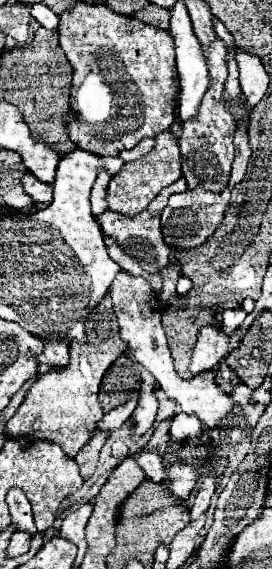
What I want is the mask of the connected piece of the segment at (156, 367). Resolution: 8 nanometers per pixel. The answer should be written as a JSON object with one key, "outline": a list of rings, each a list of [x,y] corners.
{"outline":[[[119,272],[115,276],[109,292],[111,292],[113,308],[115,308],[115,314],[119,320],[119,334],[127,342],[135,360],[153,374],[153,378],[157,380],[161,390],[167,394],[167,398],[171,402],[175,402],[179,412],[197,414],[201,418],[201,422],[209,428],[219,426],[219,420],[233,408],[233,400],[225,392],[221,392],[213,380],[203,378],[203,384],[199,384],[199,376],[195,376],[191,380],[183,380],[177,374],[169,346],[167,346],[167,336],[165,336],[165,330],[161,324],[163,308],[161,308],[157,296],[153,294],[151,286],[147,284],[147,280],[141,276],[135,278],[125,272]]]}

